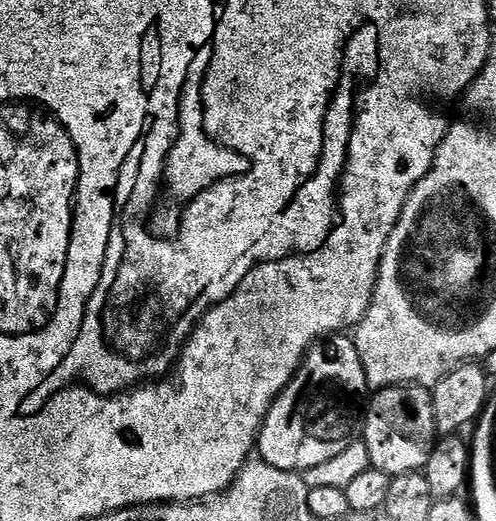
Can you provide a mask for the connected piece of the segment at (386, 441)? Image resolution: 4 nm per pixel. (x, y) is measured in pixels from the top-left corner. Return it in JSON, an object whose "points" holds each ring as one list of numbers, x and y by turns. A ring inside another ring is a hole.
{"points":[[397,386,376,390,361,428,361,442,369,449,371,466,389,476,422,472,437,444,435,401,423,386]]}

